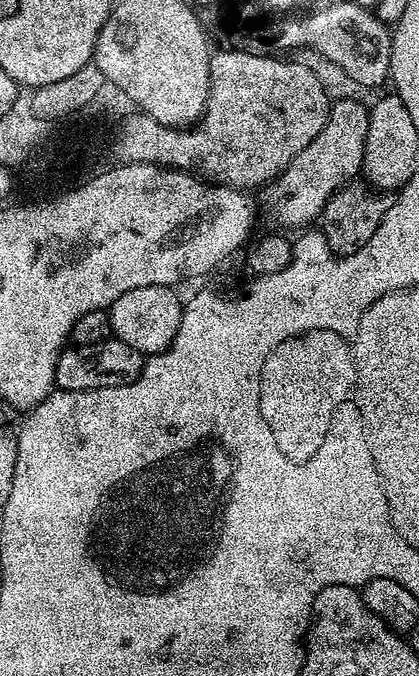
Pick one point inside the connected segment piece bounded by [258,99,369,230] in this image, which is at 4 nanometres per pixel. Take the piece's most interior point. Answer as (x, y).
(299, 193)

